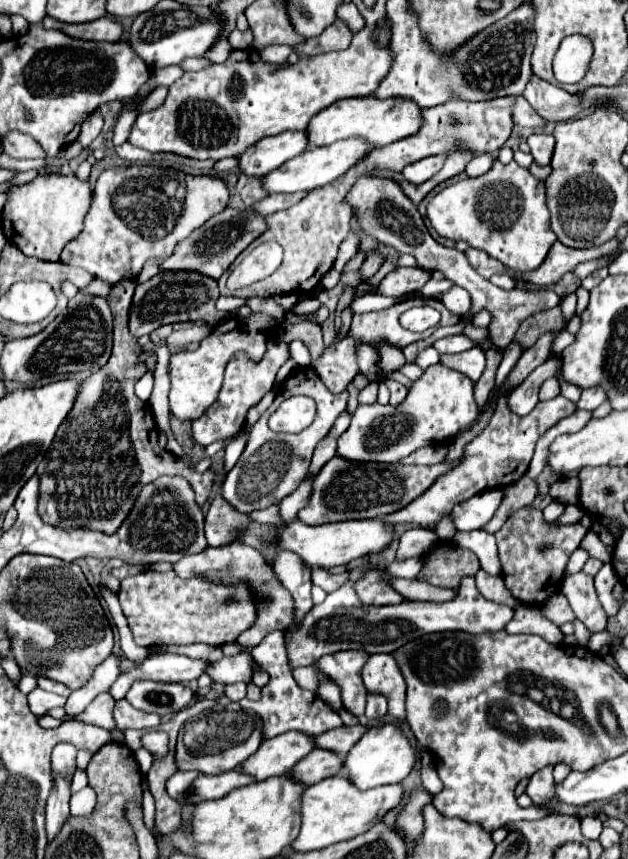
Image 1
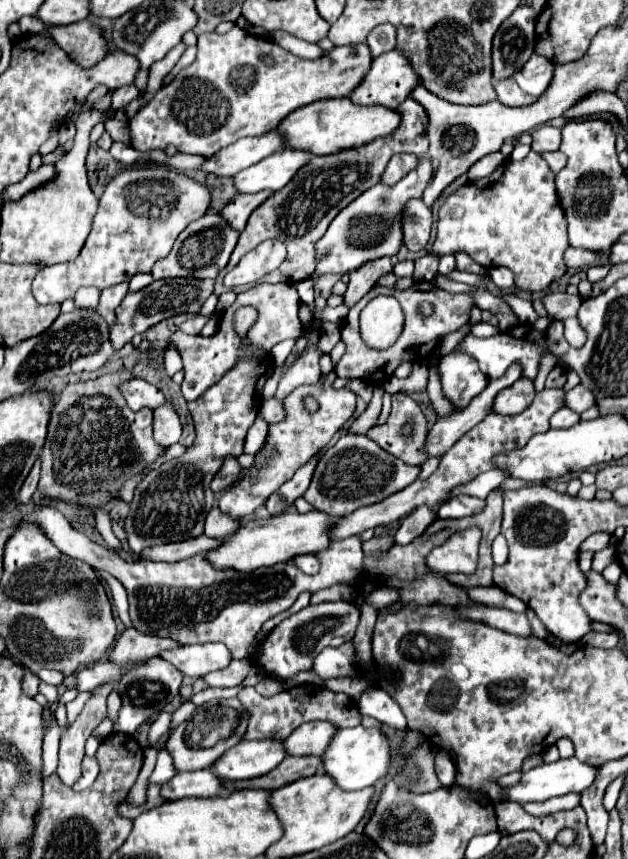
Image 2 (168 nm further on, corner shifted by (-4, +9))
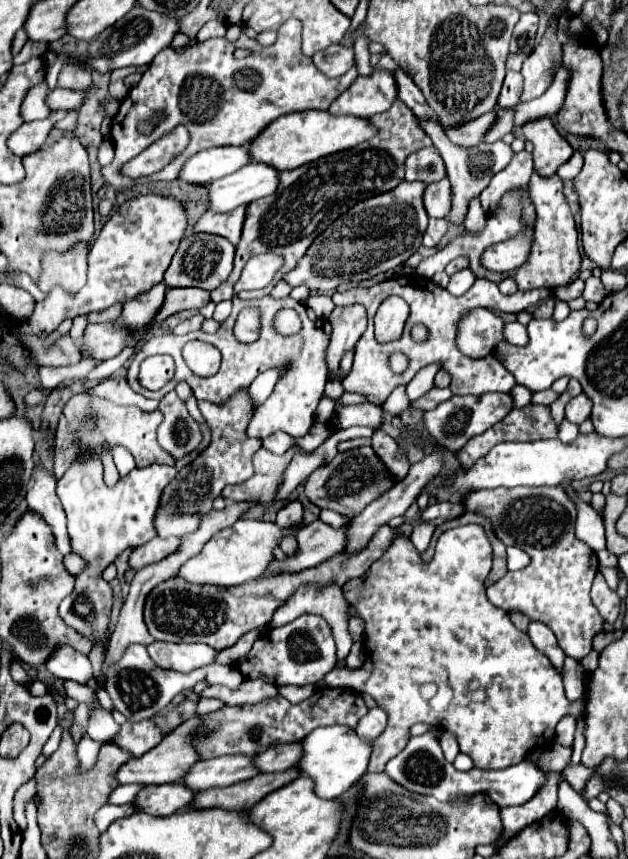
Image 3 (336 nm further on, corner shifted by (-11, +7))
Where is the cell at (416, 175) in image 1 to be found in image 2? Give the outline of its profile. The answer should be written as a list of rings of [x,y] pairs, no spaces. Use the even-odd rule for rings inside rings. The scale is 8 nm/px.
[[[422,157],[416,171],[410,171],[402,181],[396,185],[384,185],[378,183],[370,187],[366,193],[362,193],[358,199],[354,199],[348,207],[344,207],[334,221],[330,223],[328,231],[322,235],[322,239],[316,243],[316,269],[310,275],[312,279],[334,273],[344,275],[360,269],[368,261],[380,259],[380,257],[392,257],[402,247],[402,213],[406,209],[406,203],[410,199],[420,199],[426,185],[430,183],[430,159]]]

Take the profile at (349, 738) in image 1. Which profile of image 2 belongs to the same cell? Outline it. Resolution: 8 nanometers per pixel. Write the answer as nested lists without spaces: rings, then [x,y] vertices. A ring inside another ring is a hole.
[[[314,721],[300,725],[290,737],[286,737],[284,751],[292,757],[302,755],[322,755],[322,749],[326,749],[326,741],[330,741],[330,733],[334,733],[334,725]]]

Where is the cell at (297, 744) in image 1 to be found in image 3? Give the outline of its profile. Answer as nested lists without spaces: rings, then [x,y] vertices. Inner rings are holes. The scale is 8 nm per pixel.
[[[223,755],[217,759],[199,761],[183,777],[183,783],[195,791],[205,791],[251,779],[261,773],[257,767],[253,767],[253,759],[255,757],[251,755]]]

